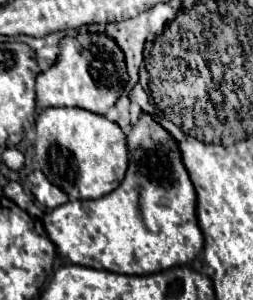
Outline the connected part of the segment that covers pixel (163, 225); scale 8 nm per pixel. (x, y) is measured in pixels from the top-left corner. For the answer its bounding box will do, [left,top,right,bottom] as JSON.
[43,113,203,275]

